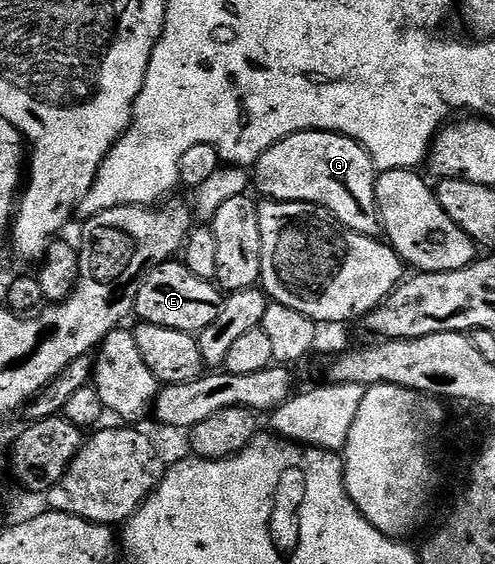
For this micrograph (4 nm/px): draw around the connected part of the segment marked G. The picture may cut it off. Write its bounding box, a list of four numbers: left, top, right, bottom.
[252,131,383,237]

